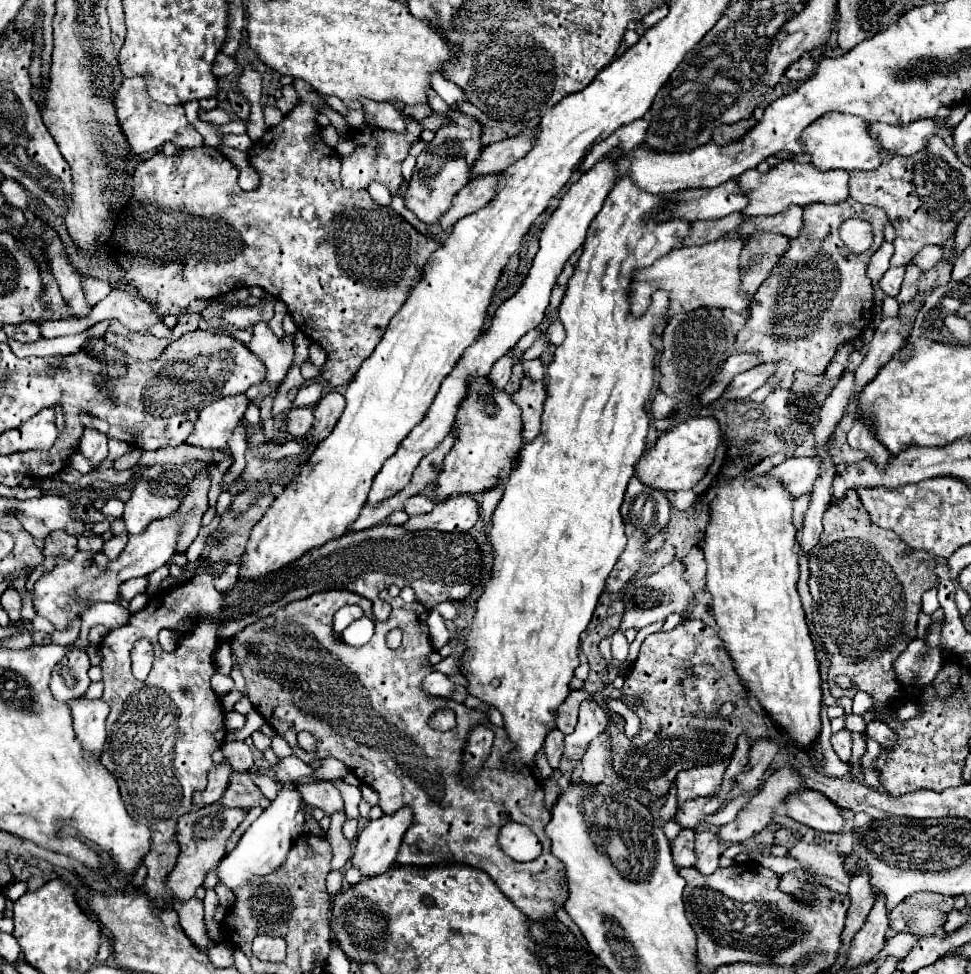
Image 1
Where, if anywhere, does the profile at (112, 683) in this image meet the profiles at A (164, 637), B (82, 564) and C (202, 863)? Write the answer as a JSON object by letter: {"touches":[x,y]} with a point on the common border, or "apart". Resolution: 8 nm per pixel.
{"A":{"touches":[159,643]},"B":"apart","C":{"touches":[179,851]}}

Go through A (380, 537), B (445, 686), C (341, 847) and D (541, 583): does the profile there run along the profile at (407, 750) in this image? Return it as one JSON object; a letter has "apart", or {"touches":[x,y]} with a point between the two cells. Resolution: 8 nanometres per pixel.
{"A":{"touches":[300,599]},"B":{"touches":[425,692]},"C":"apart","D":{"touches":[509,751]}}

